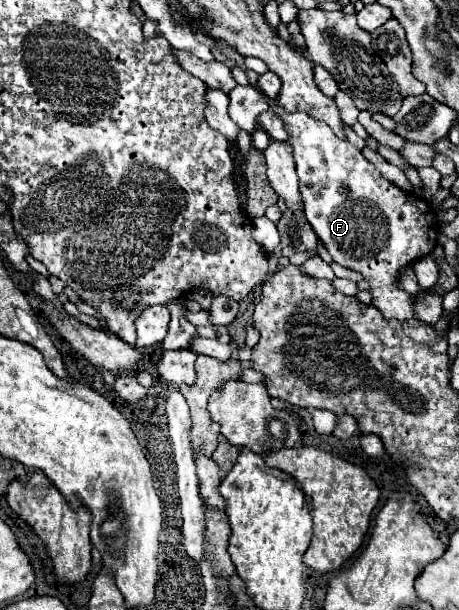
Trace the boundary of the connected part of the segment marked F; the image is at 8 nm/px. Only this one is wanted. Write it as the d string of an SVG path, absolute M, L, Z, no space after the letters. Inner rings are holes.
M272 102L272 110L282 116L288 128L288 144L294 148L294 160L296 160L296 172L300 178L300 194L304 204L304 214L308 224L314 228L318 238L326 244L330 256L334 262L356 270L362 274L362 278L370 284L372 294L372 306L376 306L386 320L398 320L408 322L414 316L412 308L412 296L400 288L398 274L404 266L410 266L418 262L420 258L428 256L436 244L438 244L438 218L434 208L416 194L406 194L398 186L390 184L386 178L380 176L380 172L362 156L362 152L350 144L346 138L338 138L328 124L322 124L320 120L314 120L306 114L290 114L284 112L284 108L276 106Z

